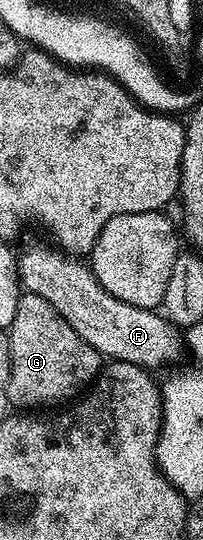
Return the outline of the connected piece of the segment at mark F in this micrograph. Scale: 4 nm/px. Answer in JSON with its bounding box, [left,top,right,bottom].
[18,243,185,370]

